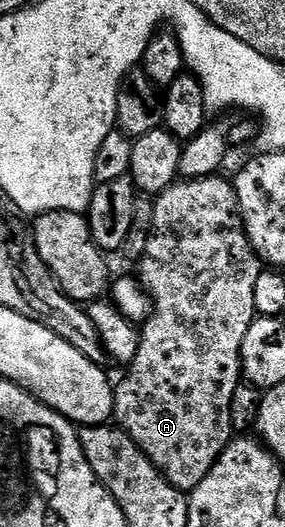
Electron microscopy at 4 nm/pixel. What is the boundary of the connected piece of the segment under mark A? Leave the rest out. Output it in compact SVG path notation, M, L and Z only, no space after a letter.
M223 174L203 176L199 180L180 179L154 197L153 209L154 216L147 233L146 247L141 252L143 261L140 262L139 272L137 272L138 279L143 288L146 289L153 307L151 315L141 325L139 349L135 355L135 361L126 369L127 377L120 384L114 385L115 411L113 420L125 434L129 434L129 438L133 438L133 442L137 442L137 446L151 459L153 466L157 466L157 470L161 470L163 477L180 492L187 494L207 477L209 470L213 470L217 458L227 449L227 445L233 439L231 427L233 390L237 390L237 386L241 383L243 371L241 342L245 342L245 334L249 331L249 326L257 315L253 302L253 286L257 286L257 278L261 271L261 257L251 245L251 240L247 237L247 231L243 228L242 219L239 217L239 203L237 202L235 185L228 177L226 180Z

